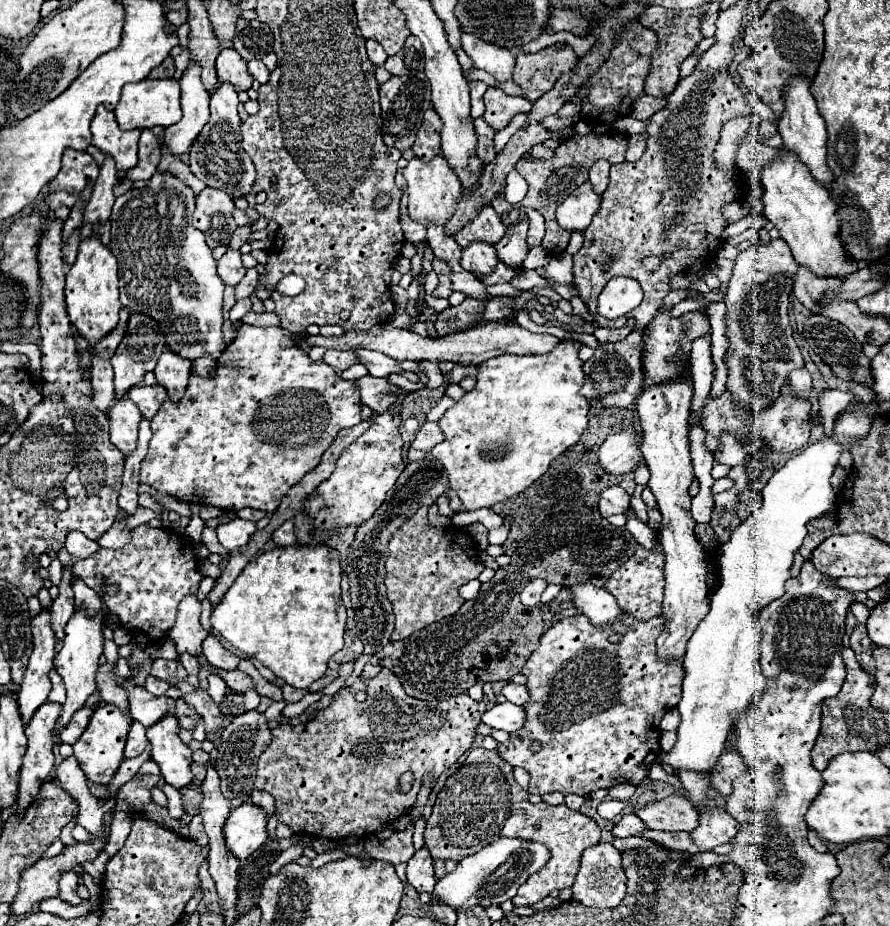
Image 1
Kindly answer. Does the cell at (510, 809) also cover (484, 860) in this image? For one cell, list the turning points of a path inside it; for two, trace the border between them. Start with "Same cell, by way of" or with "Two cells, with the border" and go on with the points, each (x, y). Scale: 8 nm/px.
Two cells, with the border (458, 861), (462, 861), (466, 856), (480, 852), (488, 844), (492, 844), (492, 842), (496, 842), (500, 838), (521, 838), (538, 842)

